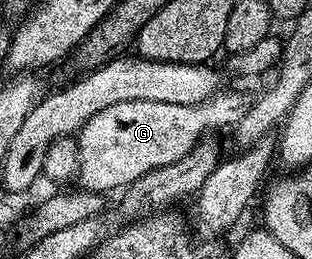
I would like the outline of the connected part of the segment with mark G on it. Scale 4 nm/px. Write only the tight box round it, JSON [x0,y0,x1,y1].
[77,90,253,194]

